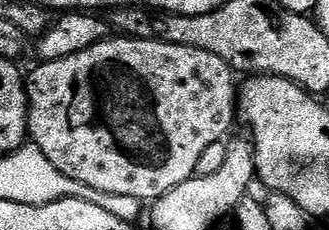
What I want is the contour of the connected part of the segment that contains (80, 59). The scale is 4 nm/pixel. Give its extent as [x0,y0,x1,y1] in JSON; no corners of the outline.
[25,36,237,204]

